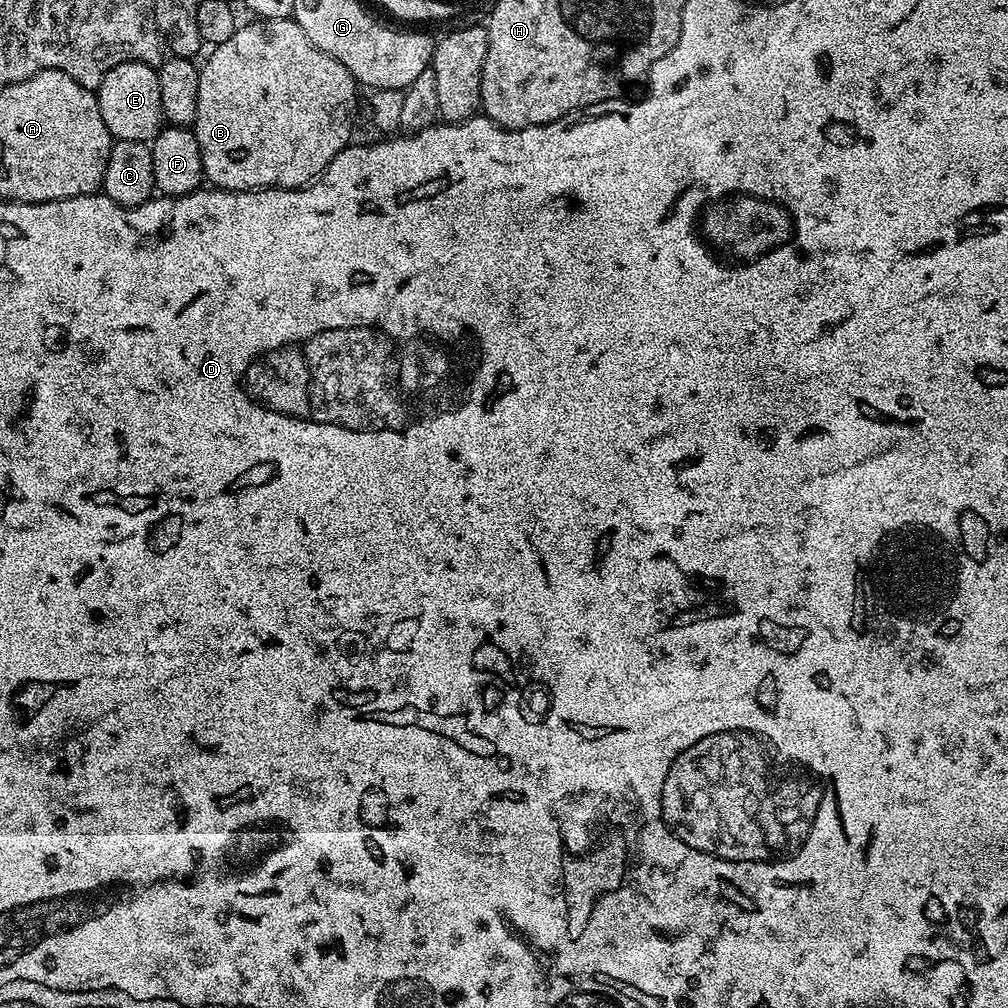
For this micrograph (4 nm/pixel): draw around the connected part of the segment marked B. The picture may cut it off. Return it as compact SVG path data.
M256 18L253 24L241 23L226 42L215 45L208 57L203 57L204 64L199 65L200 77L198 78L198 114L194 131L198 138L198 150L202 150L202 166L204 167L204 178L209 185L224 189L225 192L254 192L257 188L303 188L312 183L317 176L321 176L330 166L330 162L347 148L352 136L352 115L356 112L356 91L358 85L356 80L330 54L318 50L310 38L306 38L306 30L298 26L295 18L286 20L266 20Z

